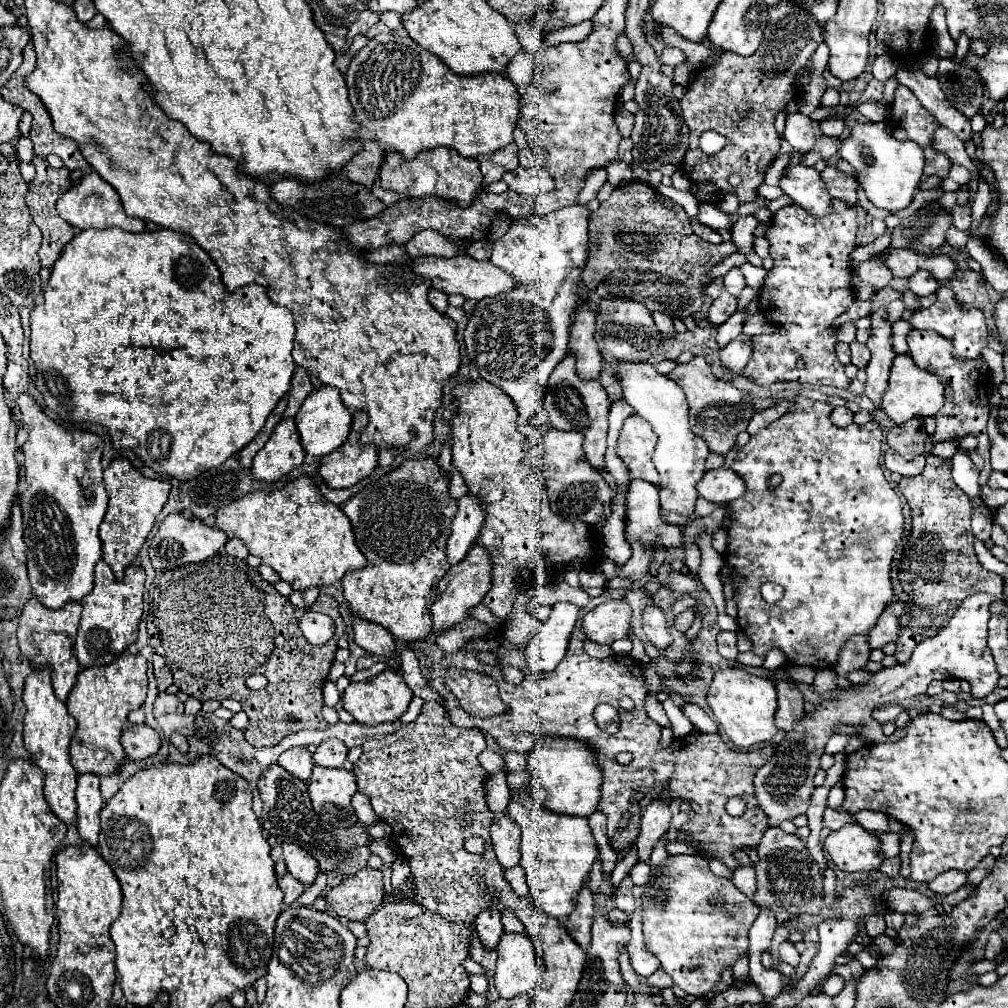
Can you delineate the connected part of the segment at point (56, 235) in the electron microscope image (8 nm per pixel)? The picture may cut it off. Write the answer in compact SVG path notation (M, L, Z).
M34 157L32 159L32 165L36 167L36 177L32 179L32 183L28 185L28 193L26 193L26 205L32 213L32 219L34 223L40 227L42 231L42 245L38 249L38 255L40 255L40 261L42 261L42 267L48 267L52 269L52 265L56 263L56 259L60 257L64 245L74 237L74 227L70 223L66 223L58 211L56 211L56 201L72 187L72 181L70 181L70 171L66 167L62 169L52 169L48 165L48 161L44 157Z

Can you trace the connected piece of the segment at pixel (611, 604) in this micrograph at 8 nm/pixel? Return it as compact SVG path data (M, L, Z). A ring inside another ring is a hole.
M604 601L582 617L582 631L586 639L598 645L610 645L616 639L624 639L630 631L632 609L622 601Z

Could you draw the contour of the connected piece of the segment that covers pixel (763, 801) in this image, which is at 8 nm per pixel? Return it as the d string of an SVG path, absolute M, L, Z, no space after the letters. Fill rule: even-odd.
M986 593L966 597L954 611L948 625L942 627L934 637L918 643L912 657L906 663L896 663L894 667L876 671L868 683L836 689L832 693L834 697L822 699L812 713L804 713L804 717L794 725L794 729L786 733L774 757L762 769L758 769L754 777L756 799L768 815L768 821L772 827L776 827L780 821L794 819L806 813L810 793L814 791L814 775L820 769L818 767L820 755L824 753L828 739L836 733L840 725L854 725L856 727L854 735L866 739L866 743L894 743L904 737L905 729L898 728L890 737L885 736L878 721L872 719L872 711L876 705L894 703L898 699L910 699L910 697L922 695L926 693L928 685L934 679L968 681L972 687L970 693L974 699L984 699L988 693L996 689L1000 675L996 671L992 653L986 645L992 603L994 603L994 597Z

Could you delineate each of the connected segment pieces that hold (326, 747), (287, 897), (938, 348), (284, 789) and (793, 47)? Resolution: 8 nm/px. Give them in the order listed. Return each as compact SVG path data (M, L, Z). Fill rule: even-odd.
M326 739L324 743L318 745L314 753L314 761L322 767L342 767L346 761L348 749L342 741L338 739Z
M286 873L282 879L278 879L278 883L280 883L280 889L284 891L284 905L286 907L290 907L304 893L304 885L298 879L294 879L290 873Z
M910 331L908 337L908 347L910 347L910 355L914 359L914 363L920 369L926 369L938 377L942 377L944 381L944 389L946 389L946 403L938 413L954 413L952 417L948 415L938 415L936 417L936 433L932 437L932 441L944 441L944 439L962 439L970 433L974 433L978 437L978 453L984 459L984 469L980 471L980 485L986 485L992 469L990 469L990 449L988 449L988 435L986 435L986 421L988 421L988 413L990 413L990 405L988 405L988 365L982 357L978 359L958 359L952 355L952 345L950 341L946 341L944 337L938 337L938 333L930 333L930 331Z
M278 763L270 765L262 777L258 779L258 789L260 789L260 797L264 803L264 813L262 813L262 827L268 835L276 837L278 841L288 841L288 843L296 843L298 847L306 849L308 853L312 851L312 857L320 863L320 869L324 873L334 873L336 867L346 859L348 849L356 847L356 845L368 845L370 835L366 833L364 825L374 825L378 819L378 815L374 813L370 801L366 795L356 793L352 797L352 807L358 815L358 825L350 827L350 829L336 829L332 825L326 825L312 809L312 803L308 799L308 789L306 783L300 781L298 777L290 775L286 769L282 769Z
M780 1L768 9L762 45L754 57L722 53L714 67L700 69L680 101L684 121L690 127L690 149L684 157L682 173L696 183L710 181L720 191L730 189L730 175L740 175L742 183L736 189L738 199L754 201L756 187L764 181L766 169L780 149L780 137L774 127L776 113L800 95L794 85L796 73L808 65L808 59L822 41L822 25L804 7ZM704 131L716 131L728 139L720 153L706 155L700 151L698 137Z

